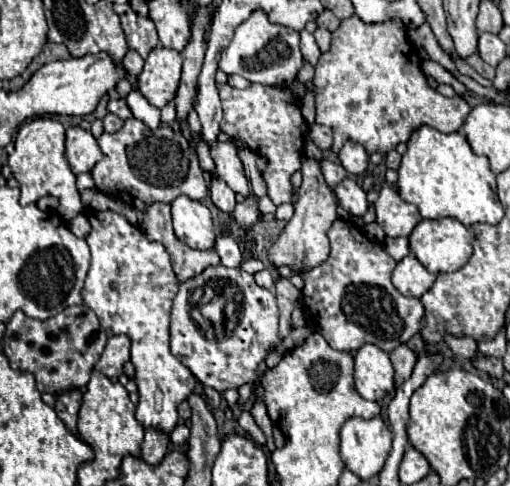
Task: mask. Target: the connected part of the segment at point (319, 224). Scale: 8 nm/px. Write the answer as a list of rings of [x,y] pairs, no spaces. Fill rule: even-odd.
[[[306,158],[302,164],[302,176],[304,176],[304,180],[298,190],[298,200],[294,204],[294,216],[288,220],[288,224],[280,232],[278,240],[268,250],[268,260],[274,268],[288,266],[294,274],[302,274],[302,272],[326,262],[326,258],[330,254],[330,242],[328,242],[326,232],[330,230],[332,222],[336,220],[334,192],[326,186],[320,164],[316,160]]]

